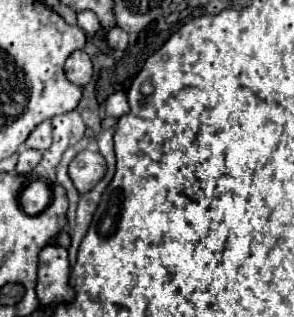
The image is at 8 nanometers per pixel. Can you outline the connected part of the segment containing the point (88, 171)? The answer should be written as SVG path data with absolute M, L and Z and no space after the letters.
M90 149L80 151L68 165L68 175L80 195L88 193L104 173L106 173L104 157Z

